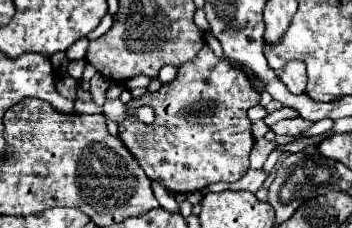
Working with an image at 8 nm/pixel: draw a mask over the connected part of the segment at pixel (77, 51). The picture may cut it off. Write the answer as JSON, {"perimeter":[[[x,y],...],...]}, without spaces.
{"perimeter":[[[81,39],[81,41],[77,41],[75,45],[71,45],[67,51],[65,51],[65,55],[67,55],[67,59],[83,59],[85,57],[85,51],[87,51],[87,39]]]}

